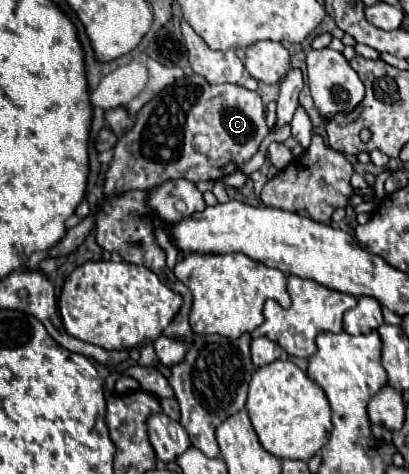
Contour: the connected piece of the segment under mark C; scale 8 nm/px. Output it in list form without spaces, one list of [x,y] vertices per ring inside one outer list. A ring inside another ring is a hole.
[[[200,75],[182,77],[172,83],[164,91],[160,91],[154,99],[150,99],[134,117],[134,127],[126,131],[116,147],[114,161],[106,173],[104,195],[116,195],[128,189],[154,189],[172,179],[188,179],[188,181],[216,181],[234,171],[238,171],[260,147],[262,139],[270,133],[264,115],[264,103],[256,91],[248,91],[246,87],[234,83],[208,85],[208,81]],[[192,137],[206,137],[208,149],[200,151],[194,147]]]

